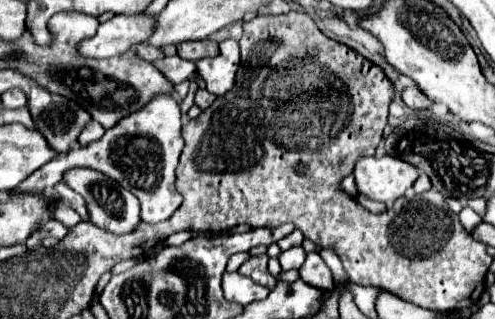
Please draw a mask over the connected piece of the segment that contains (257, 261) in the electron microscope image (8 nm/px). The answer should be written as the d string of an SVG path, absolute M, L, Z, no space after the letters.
M263 253L263 255L257 255L257 257L249 257L249 259L239 267L237 273L253 279L255 283L259 283L259 285L263 285L263 287L273 289L273 285L277 283L277 279L267 271L267 259L269 259L269 257L267 257L265 253Z

